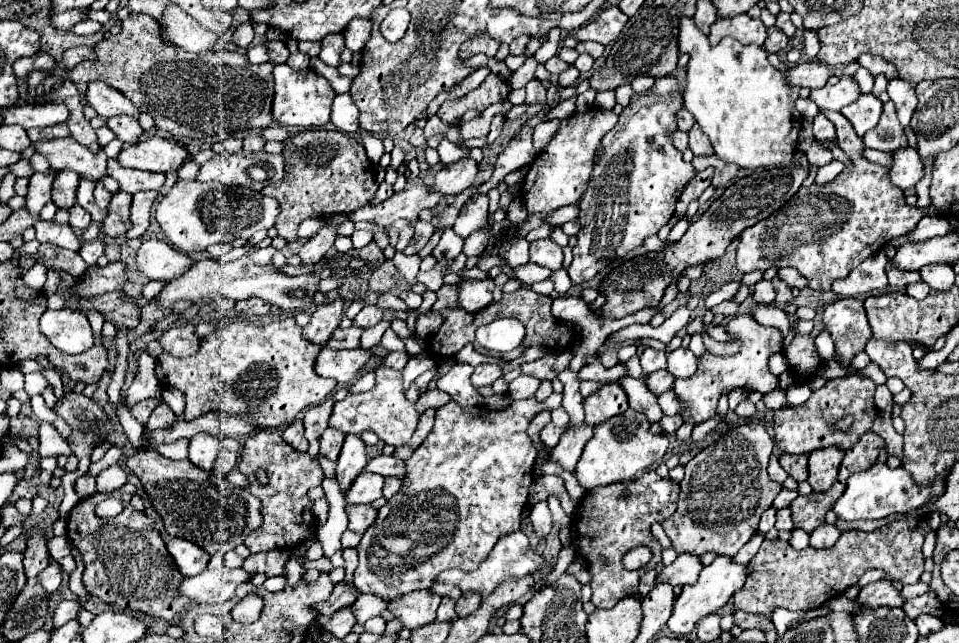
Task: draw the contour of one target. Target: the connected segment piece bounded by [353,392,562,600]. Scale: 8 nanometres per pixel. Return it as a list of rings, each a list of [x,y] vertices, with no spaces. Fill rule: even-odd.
[[[553,392],[543,404],[535,398],[527,398],[513,401],[499,412],[485,406],[463,408],[453,400],[439,408],[433,430],[405,462],[401,490],[379,510],[375,522],[365,530],[357,546],[359,566],[353,576],[355,588],[359,592],[379,594],[381,598],[391,600],[415,590],[427,590],[439,570],[477,570],[487,560],[495,542],[521,526],[521,514],[529,496],[527,488],[533,482],[533,464],[537,458],[537,452],[527,436],[531,418],[541,410],[559,408],[561,403],[562,394]]]

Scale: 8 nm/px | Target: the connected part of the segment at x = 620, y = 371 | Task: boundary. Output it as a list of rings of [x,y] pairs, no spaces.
[[[593,362],[591,366],[583,366],[579,372],[577,372],[577,378],[583,382],[583,380],[595,380],[595,382],[601,382],[601,384],[609,384],[609,382],[617,382],[617,378],[625,376],[627,370],[623,364],[617,364],[613,368],[603,368],[599,362]]]

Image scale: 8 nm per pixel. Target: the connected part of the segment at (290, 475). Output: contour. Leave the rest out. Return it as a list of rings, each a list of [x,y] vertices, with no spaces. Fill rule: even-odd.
[[[259,430],[257,434],[249,436],[239,462],[239,472],[243,472],[251,486],[249,492],[255,494],[263,508],[263,524],[259,530],[253,530],[245,538],[245,546],[257,554],[263,550],[277,550],[277,548],[295,548],[295,544],[301,544],[305,536],[315,528],[315,518],[309,514],[313,502],[307,498],[307,490],[313,486],[319,486],[323,482],[323,470],[319,462],[311,460],[307,452],[297,452],[287,442],[283,442],[281,432],[277,430]],[[257,470],[267,472],[267,484],[261,486],[257,480]]]

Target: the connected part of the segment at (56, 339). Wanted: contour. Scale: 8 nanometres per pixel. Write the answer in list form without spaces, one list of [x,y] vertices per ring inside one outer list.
[[[45,310],[39,330],[67,354],[81,354],[93,346],[93,332],[87,316],[77,310]]]

